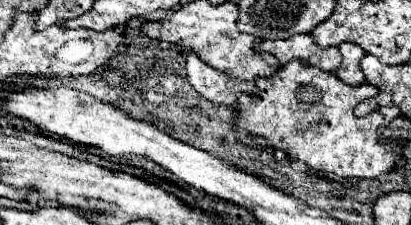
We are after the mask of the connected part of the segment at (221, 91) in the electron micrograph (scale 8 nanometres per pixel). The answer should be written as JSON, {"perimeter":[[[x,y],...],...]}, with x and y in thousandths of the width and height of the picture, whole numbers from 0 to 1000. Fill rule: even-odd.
{"perimeter":[[[470,231],[450,258],[450,311],[460,373],[509,453],[567,471],[577,453],[577,418],[620,418],[620,364],[586,364],[543,320],[518,311]]]}

